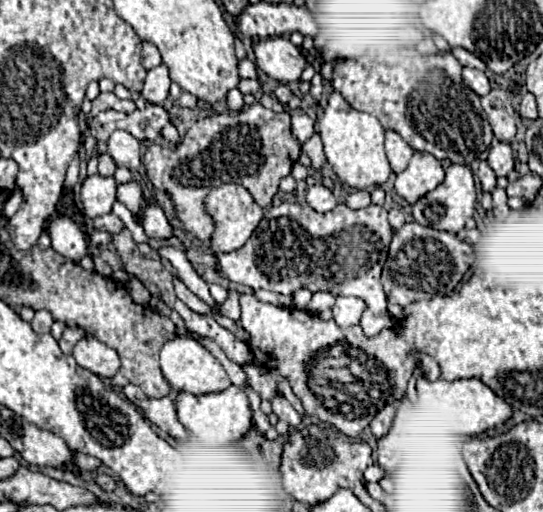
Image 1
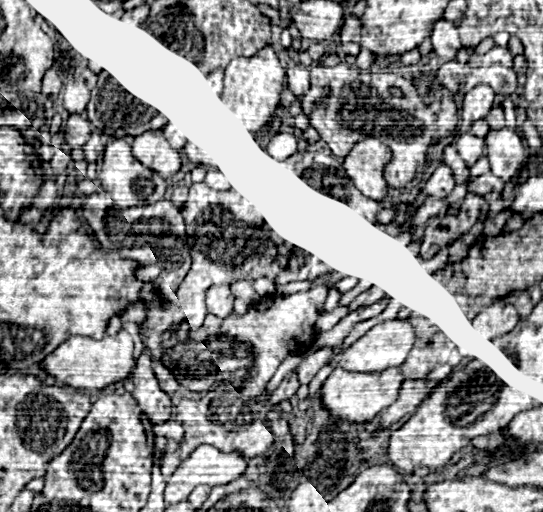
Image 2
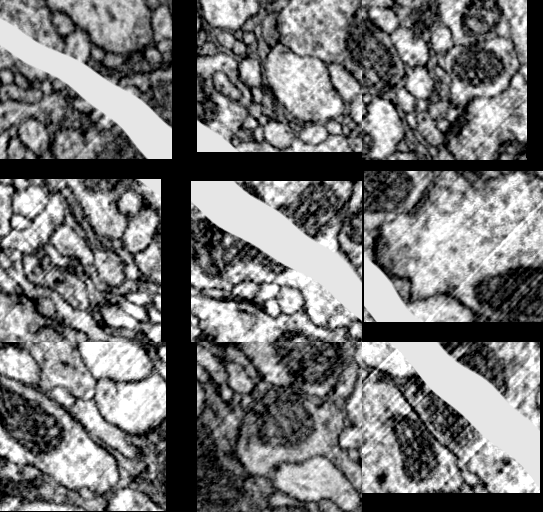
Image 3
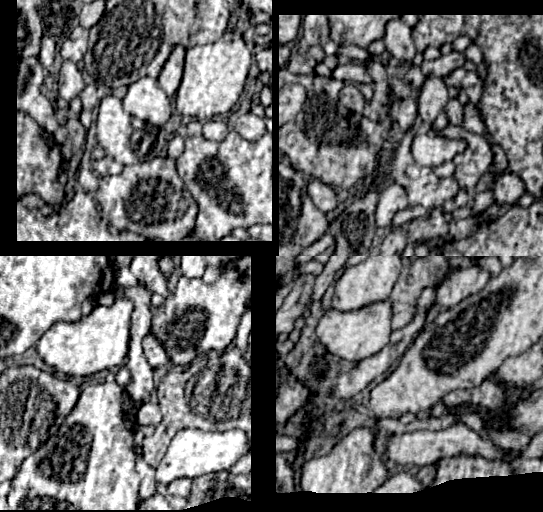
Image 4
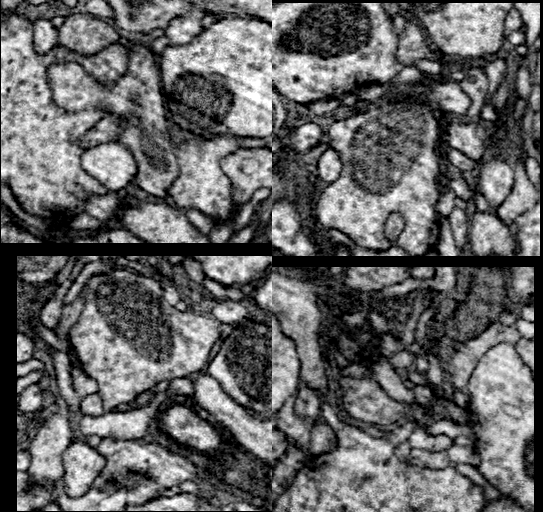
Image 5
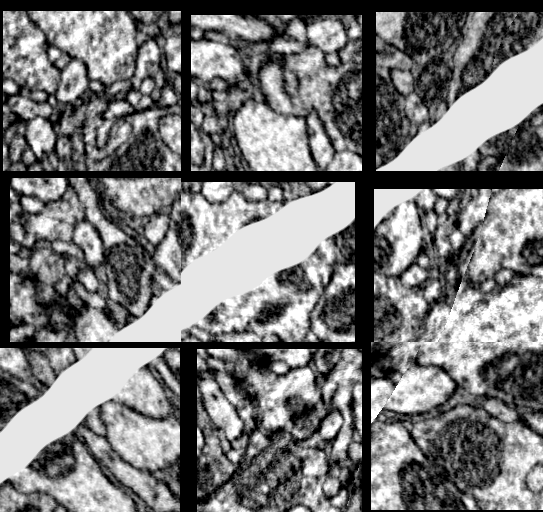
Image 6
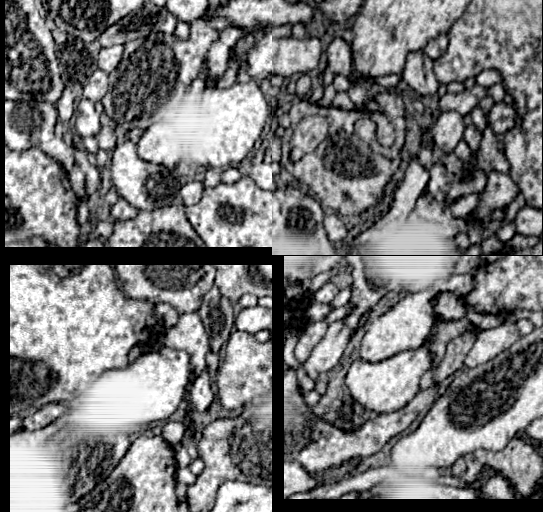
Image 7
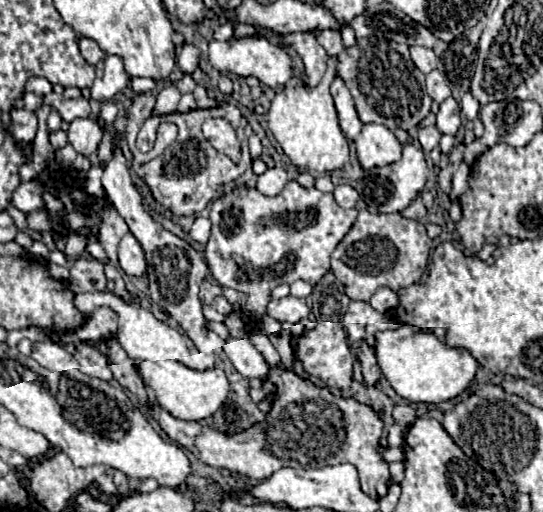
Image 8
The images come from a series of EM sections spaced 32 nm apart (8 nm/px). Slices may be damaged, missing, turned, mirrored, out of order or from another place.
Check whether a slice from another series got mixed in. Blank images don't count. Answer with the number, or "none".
5

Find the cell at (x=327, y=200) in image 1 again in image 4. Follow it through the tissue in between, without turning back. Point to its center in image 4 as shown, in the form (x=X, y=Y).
(x=249, y=127)

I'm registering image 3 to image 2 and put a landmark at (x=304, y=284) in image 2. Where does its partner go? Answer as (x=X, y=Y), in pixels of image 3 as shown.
(x=204, y=290)

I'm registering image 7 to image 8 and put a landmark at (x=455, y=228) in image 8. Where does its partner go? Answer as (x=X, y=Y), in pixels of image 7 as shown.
(x=84, y=228)

